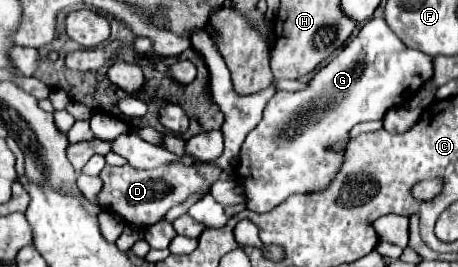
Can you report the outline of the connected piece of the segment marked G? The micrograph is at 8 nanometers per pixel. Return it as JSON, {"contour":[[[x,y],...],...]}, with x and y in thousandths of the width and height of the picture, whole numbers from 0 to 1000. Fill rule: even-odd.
{"contour":[[[834,60],[808,67],[790,97],[782,135],[764,150],[712,247],[703,247],[659,345],[605,345],[581,390],[576,442],[568,449],[568,464],[541,494],[524,562],[524,614],[515,637],[515,667],[537,704],[541,779],[555,794],[585,794],[616,749],[624,749],[633,727],[690,719],[712,704],[716,682],[729,667],[738,622],[747,614],[747,577],[721,569],[716,547],[751,517],[764,479],[786,457],[834,449],[852,404],[882,390],[882,375],[913,345],[913,330],[921,330],[939,292],[943,217],[926,195],[886,180],[886,165],[878,165],[878,150],[869,150],[869,135],[852,120],[852,97]],[[629,472],[642,479],[642,509],[620,524],[611,502],[624,494]]]}

